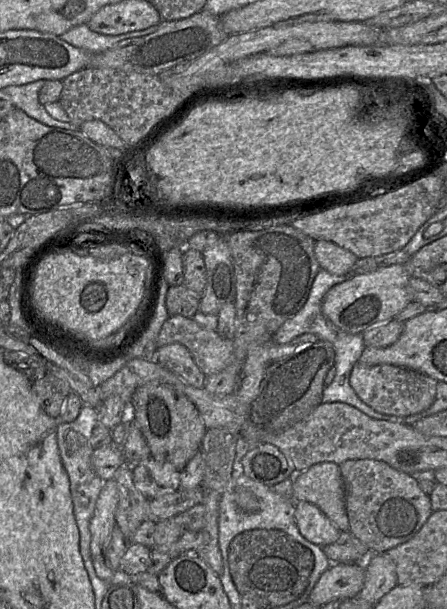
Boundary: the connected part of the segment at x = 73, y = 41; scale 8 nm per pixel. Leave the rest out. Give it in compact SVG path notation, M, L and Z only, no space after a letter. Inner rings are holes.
M81 24L71 28L59 37L67 43L90 53L101 53L128 38L152 34L158 29L158 26L159 24L144 30L137 30L119 35L106 35L92 31L87 24Z

